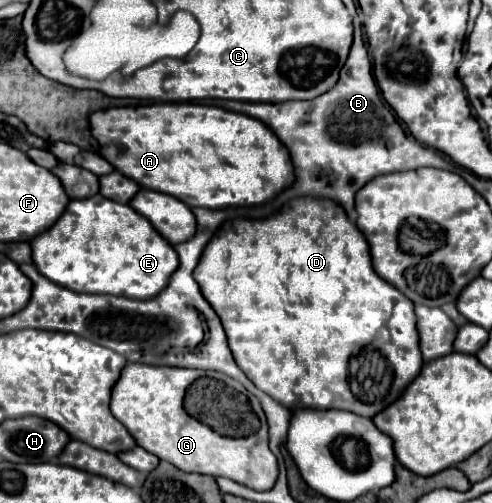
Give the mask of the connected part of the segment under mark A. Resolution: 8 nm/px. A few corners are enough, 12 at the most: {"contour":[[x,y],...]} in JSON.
{"contour":[[199,102],[89,116],[99,154],[189,208],[291,182],[283,144]]}

